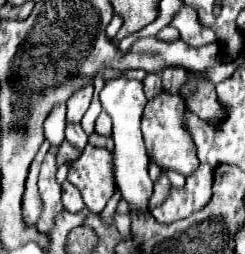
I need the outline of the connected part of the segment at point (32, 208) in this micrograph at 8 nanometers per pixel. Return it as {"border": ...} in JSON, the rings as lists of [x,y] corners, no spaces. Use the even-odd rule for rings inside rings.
{"border":[[[45,140],[35,156],[35,160],[31,162],[31,168],[29,168],[29,176],[27,176],[27,184],[25,184],[25,194],[23,194],[23,218],[27,224],[35,224],[37,218],[39,218],[39,212],[41,212],[41,200],[39,200],[39,194],[37,194],[37,176],[39,176],[39,166],[49,150],[49,142]]]}

